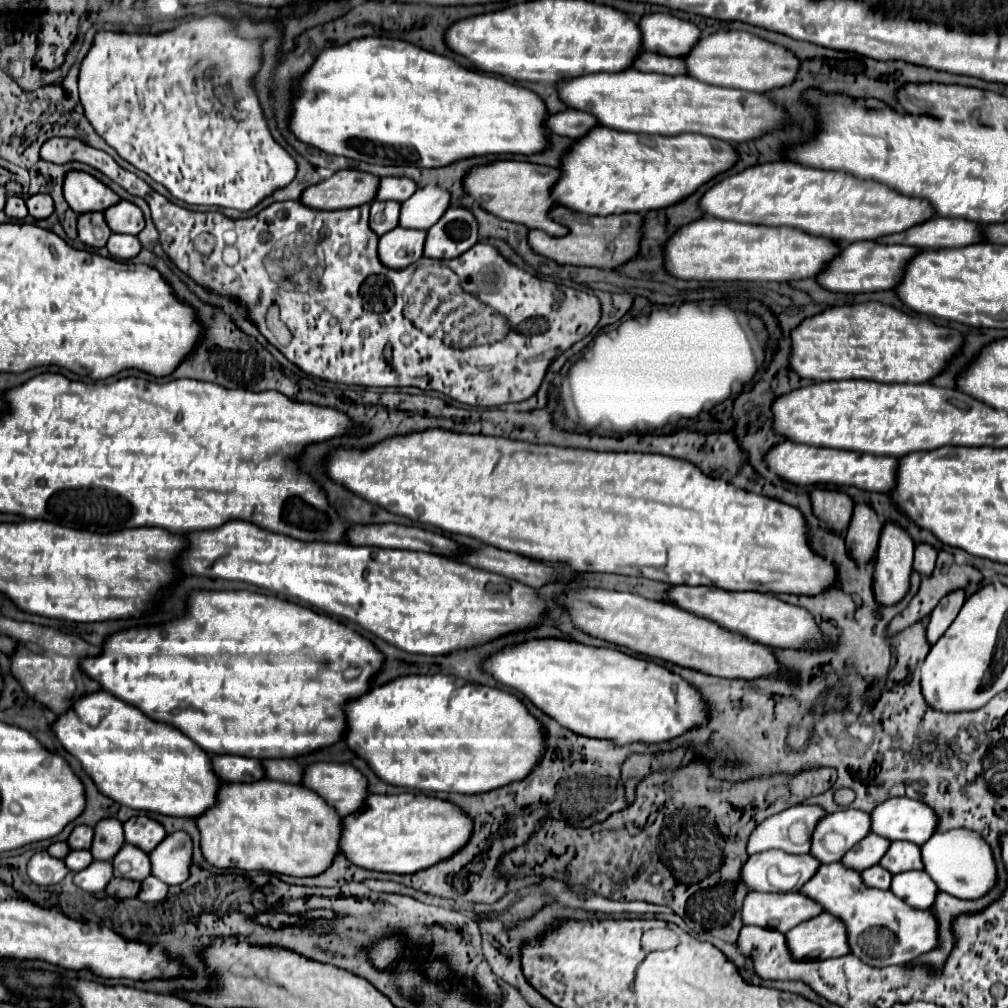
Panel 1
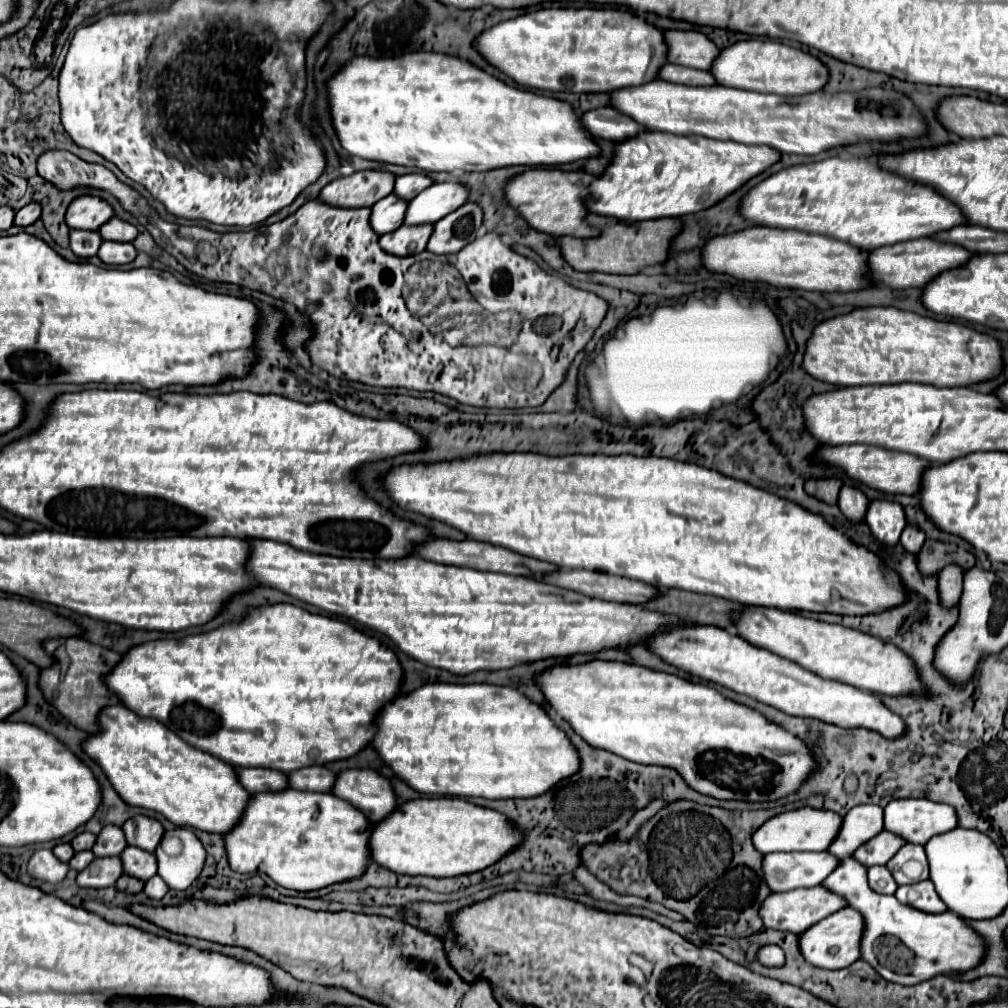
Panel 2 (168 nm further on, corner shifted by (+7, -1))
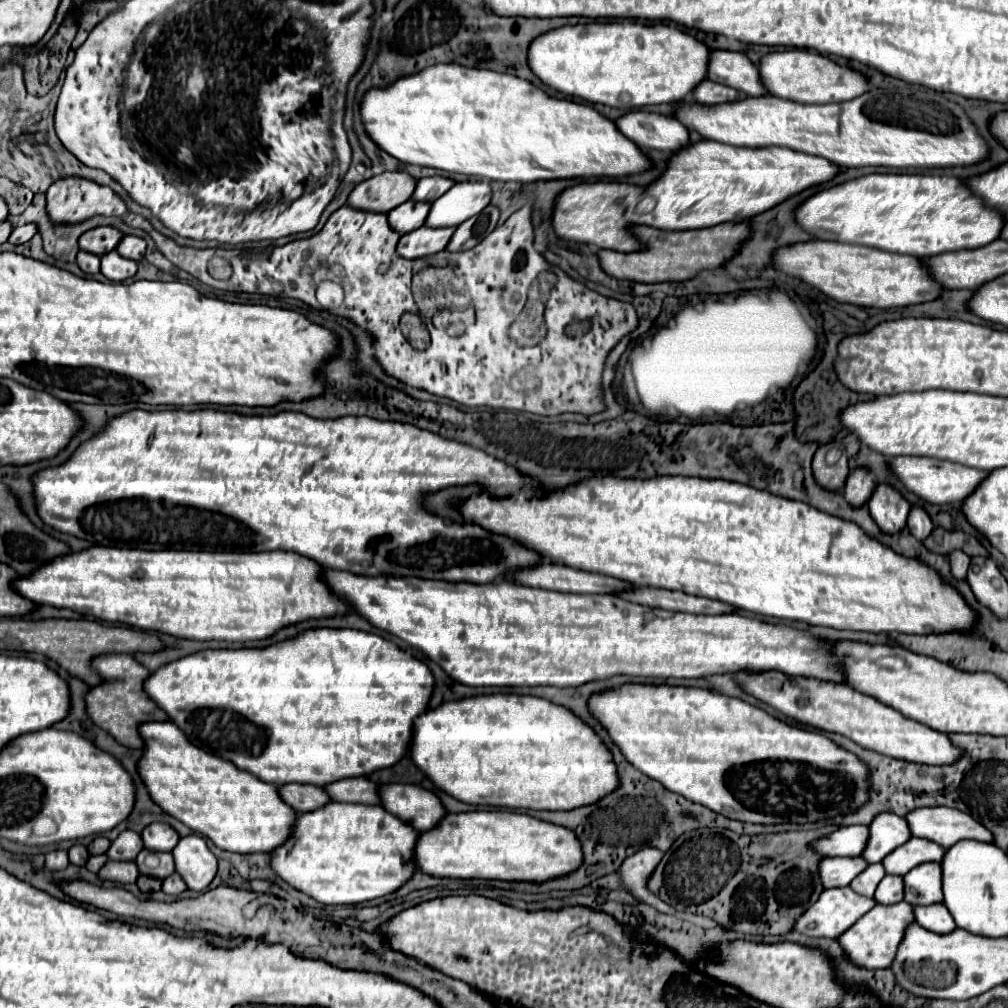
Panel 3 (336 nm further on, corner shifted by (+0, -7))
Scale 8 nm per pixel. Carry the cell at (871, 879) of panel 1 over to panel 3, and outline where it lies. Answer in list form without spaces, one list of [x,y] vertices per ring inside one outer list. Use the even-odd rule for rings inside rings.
[[[886,875],[886,877],[878,883],[878,889],[876,889],[874,899],[876,899],[880,905],[900,903],[900,901],[904,899],[904,883],[902,883],[902,877]]]

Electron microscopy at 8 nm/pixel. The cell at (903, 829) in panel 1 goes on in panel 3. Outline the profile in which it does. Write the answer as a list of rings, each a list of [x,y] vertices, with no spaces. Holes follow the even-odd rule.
[[[952,807],[914,809],[906,815],[906,821],[912,837],[940,843],[944,849],[952,847],[960,839],[992,841],[992,833],[982,823]]]

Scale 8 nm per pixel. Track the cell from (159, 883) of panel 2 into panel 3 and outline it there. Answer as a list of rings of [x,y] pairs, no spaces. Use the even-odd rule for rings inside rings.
[[[172,873],[170,877],[166,877],[166,879],[162,881],[162,891],[164,891],[166,895],[180,895],[184,889],[186,889],[186,885],[184,885],[182,877],[176,875],[176,873]]]

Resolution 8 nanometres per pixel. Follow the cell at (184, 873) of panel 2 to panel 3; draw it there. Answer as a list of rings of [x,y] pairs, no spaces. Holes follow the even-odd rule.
[[[186,835],[172,849],[176,873],[184,879],[188,889],[202,891],[210,885],[216,875],[218,859],[208,849],[206,841],[198,835]]]

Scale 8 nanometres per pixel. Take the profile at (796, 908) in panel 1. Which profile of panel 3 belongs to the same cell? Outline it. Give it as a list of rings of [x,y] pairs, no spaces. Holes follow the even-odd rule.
[[[850,887],[824,889],[820,899],[796,919],[794,929],[808,937],[830,937],[844,933],[852,927],[864,913],[868,913],[876,905],[874,899],[866,899],[854,893]]]

